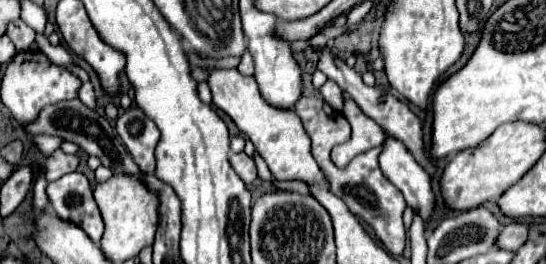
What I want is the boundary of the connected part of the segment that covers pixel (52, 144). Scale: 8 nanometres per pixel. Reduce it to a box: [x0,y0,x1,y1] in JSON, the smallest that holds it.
[31,135,65,157]

